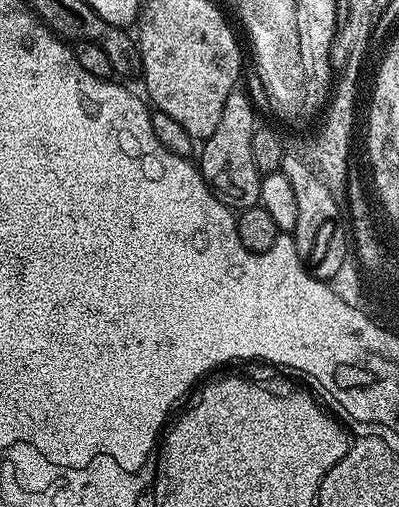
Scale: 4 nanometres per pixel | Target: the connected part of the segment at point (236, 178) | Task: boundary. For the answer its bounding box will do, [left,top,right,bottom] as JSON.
[198,88,260,212]

